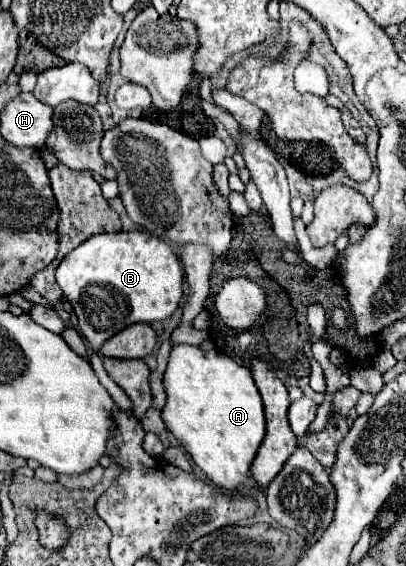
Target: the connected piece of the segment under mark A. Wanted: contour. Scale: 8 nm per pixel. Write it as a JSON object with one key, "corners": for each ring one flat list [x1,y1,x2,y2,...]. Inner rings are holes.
{"corners":[[176,344,170,350,168,366,164,372,166,404,162,408,162,420,182,448,190,454,192,462,220,488,236,490,250,474,250,462,256,456,260,442,264,440,264,410,258,388,252,380,250,368,234,362,226,354,204,352,198,346]]}

